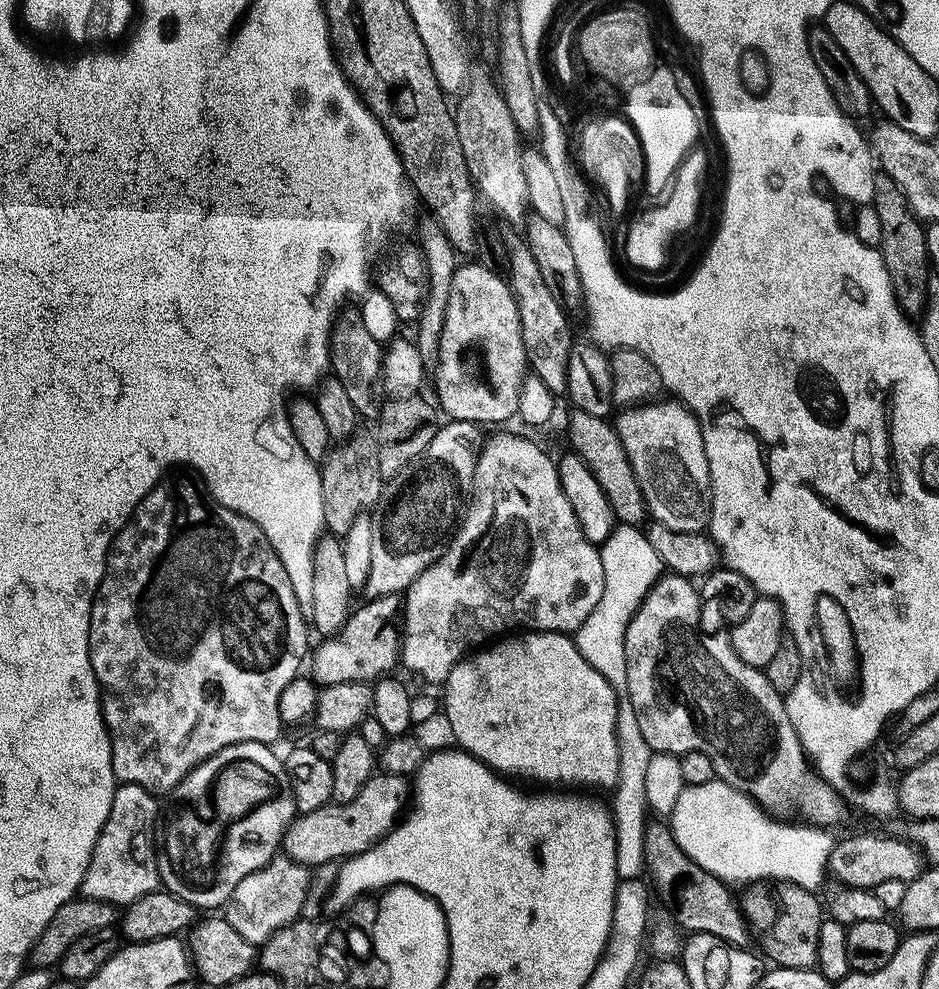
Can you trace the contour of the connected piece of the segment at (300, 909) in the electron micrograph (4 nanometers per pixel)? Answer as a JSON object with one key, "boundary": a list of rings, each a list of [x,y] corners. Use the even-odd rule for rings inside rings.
{"boundary":[[[277,858],[258,874],[250,874],[250,878],[234,890],[226,905],[226,918],[242,938],[257,946],[263,945],[305,915],[304,907],[309,907],[308,892],[311,888],[312,873],[307,867],[289,858]]]}

